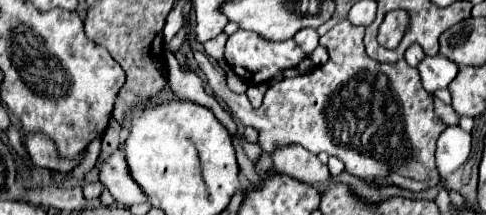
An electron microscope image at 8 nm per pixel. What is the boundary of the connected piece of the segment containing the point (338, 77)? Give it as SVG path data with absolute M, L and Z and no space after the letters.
M347 19L337 23L319 41L327 47L329 61L311 73L269 85L259 109L251 107L245 93L229 91L225 75L215 71L203 51L195 49L193 57L213 93L229 105L243 125L259 131L259 145L267 153L277 145L299 143L315 155L325 151L339 157L349 173L375 181L375 185L399 185L409 191L435 187L439 183L435 143L445 125L433 113L433 101L421 87L419 71L405 61L387 65L369 59L363 47L363 33L363 25L353 25Z

